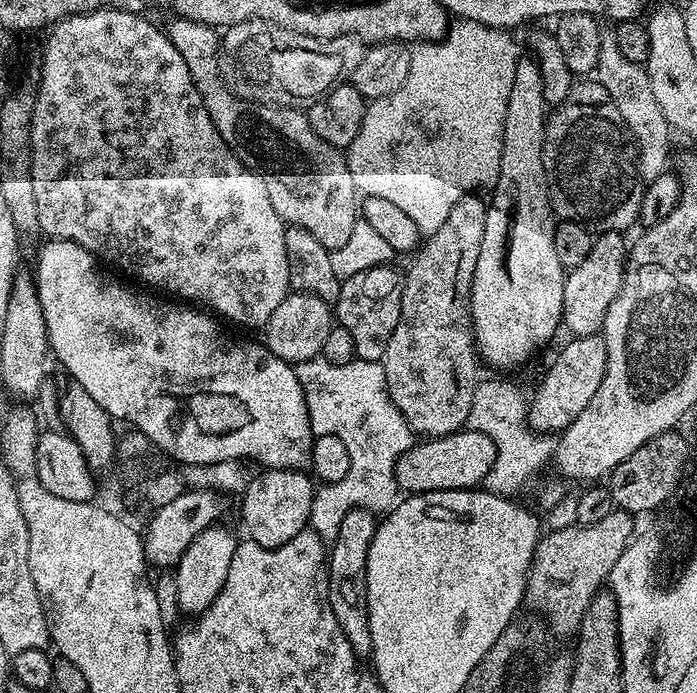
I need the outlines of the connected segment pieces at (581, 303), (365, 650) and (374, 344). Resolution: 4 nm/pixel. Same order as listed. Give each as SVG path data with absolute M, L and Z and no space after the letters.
M601 232L590 246L586 259L574 266L565 275L562 290L563 327L572 331L573 337L594 336L603 329L606 310L624 284L624 267L628 265L629 245L624 245L625 237L618 232Z
M354 506L342 518L342 526L338 526L338 538L331 541L327 563L330 610L334 610L334 618L338 618L342 634L346 634L353 650L361 658L367 657L372 650L366 590L366 558L378 523L377 517L372 517L364 508L367 507Z
M392 266L362 270L362 274L354 274L354 278L341 283L340 293L334 301L334 320L339 327L348 331L350 338L354 338L357 360L383 361L386 342L390 342L390 334L394 334L394 326L398 326L403 289L404 281L401 273L399 271L396 273Z

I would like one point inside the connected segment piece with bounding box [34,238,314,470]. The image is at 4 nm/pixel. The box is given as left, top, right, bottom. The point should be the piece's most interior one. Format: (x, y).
(201, 397)

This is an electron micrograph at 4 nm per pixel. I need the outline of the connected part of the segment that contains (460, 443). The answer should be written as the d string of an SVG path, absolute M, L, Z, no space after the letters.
M461 430L448 436L433 436L423 442L413 443L412 449L402 454L396 463L396 482L408 494L455 488L476 490L487 481L495 456L494 442L486 434Z

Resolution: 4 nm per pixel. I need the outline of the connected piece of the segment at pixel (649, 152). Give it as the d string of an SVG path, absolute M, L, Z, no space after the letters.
M606 40L599 50L599 62L596 71L597 81L610 94L614 106L618 108L623 121L630 126L640 151L639 179L645 183L654 181L669 169L670 135L672 129L666 122L662 108L655 101L647 69L638 63L628 62L618 49L615 41Z

